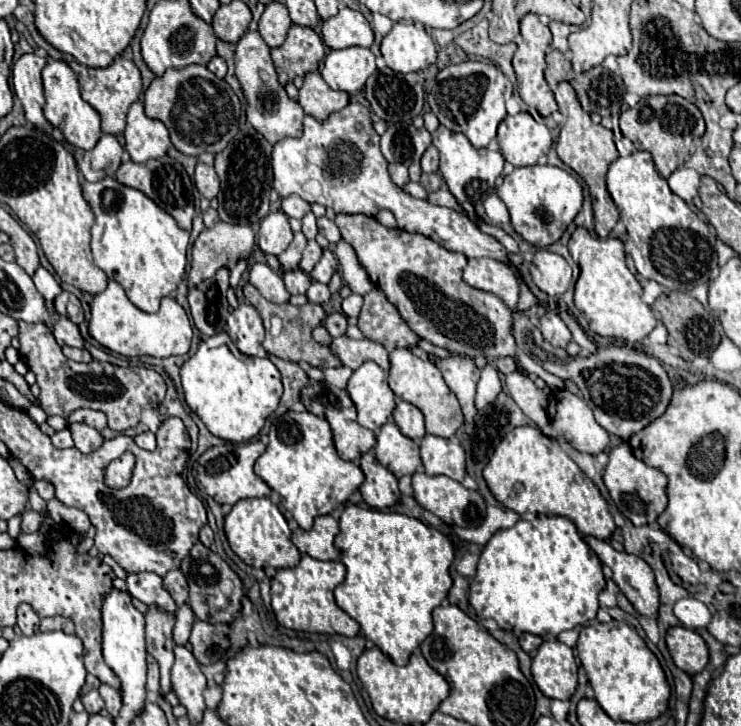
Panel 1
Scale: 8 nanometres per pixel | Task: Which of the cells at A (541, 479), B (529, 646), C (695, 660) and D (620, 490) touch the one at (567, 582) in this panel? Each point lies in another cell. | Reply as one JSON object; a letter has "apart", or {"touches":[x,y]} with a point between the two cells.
{"A":{"touches":[563,516]},"B":{"touches":[532,633]},"C":"apart","D":"apart"}

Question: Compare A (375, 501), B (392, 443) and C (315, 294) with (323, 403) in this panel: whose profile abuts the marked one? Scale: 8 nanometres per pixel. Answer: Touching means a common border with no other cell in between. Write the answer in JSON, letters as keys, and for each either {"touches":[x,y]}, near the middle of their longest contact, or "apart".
{"A":{"touches":[365,452]},"B":{"touches":[376,441]},"C":"apart"}

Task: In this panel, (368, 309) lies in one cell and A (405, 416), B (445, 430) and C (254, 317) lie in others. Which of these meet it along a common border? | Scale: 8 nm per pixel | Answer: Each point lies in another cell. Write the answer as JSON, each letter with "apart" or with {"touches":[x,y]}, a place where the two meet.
{"A":"apart","B":{"touches":[398,347]},"C":"apart"}

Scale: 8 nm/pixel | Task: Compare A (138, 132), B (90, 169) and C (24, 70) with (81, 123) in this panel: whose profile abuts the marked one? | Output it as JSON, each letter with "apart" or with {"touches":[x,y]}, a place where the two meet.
{"A":"apart","B":{"touches":[95,143]},"C":{"touches":[43,94]}}

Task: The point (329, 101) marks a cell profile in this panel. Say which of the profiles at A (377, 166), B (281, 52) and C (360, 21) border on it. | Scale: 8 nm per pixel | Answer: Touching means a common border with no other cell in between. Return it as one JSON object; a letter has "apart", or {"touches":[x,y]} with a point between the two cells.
{"A":{"touches":[330,114]},"B":{"touches":[310,72]},"C":"apart"}

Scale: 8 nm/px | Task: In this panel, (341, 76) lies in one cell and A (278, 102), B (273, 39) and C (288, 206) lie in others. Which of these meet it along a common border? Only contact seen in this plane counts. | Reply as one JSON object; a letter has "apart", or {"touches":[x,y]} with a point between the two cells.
{"A":"apart","B":"apart","C":"apart"}

